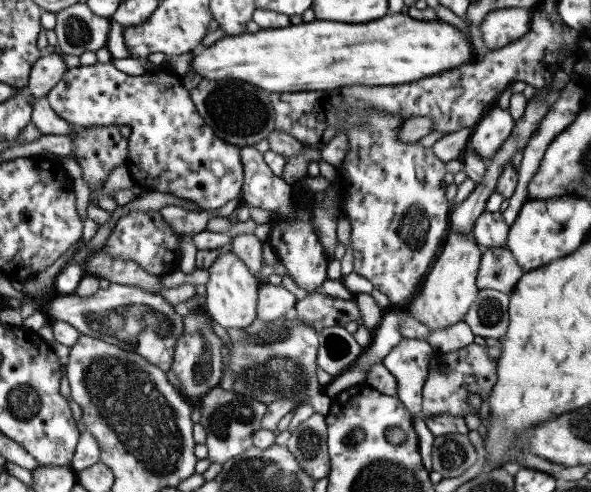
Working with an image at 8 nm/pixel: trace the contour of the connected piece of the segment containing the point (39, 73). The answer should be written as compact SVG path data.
M59 53L41 55L29 70L29 78L24 87L33 98L43 97L61 79L67 67Z

